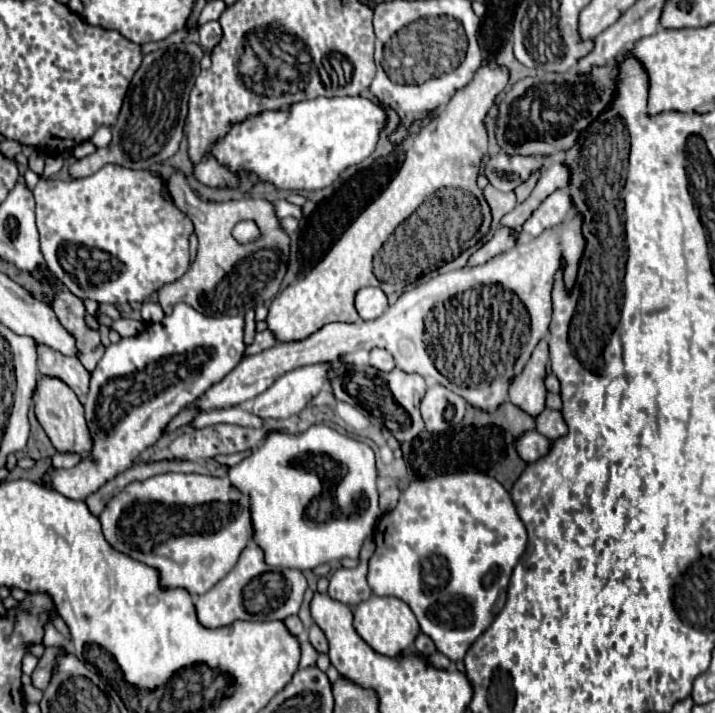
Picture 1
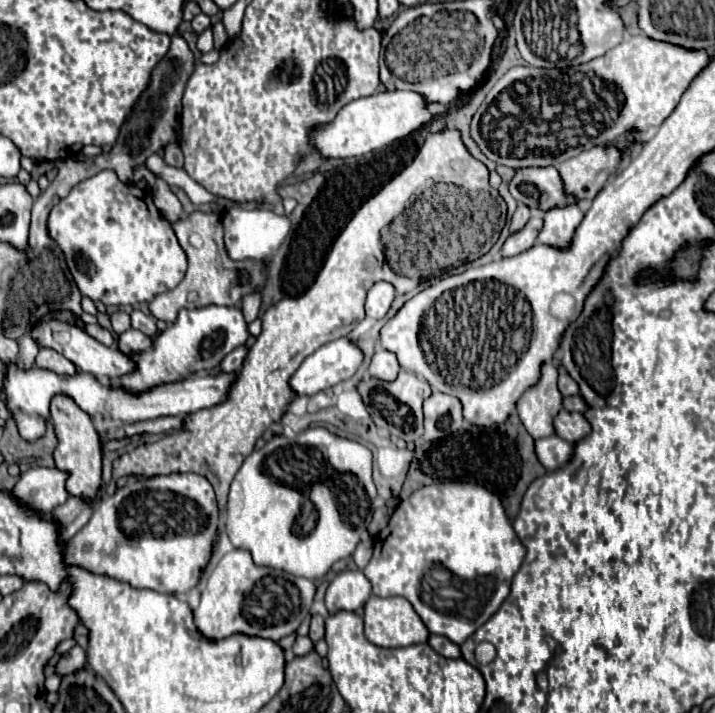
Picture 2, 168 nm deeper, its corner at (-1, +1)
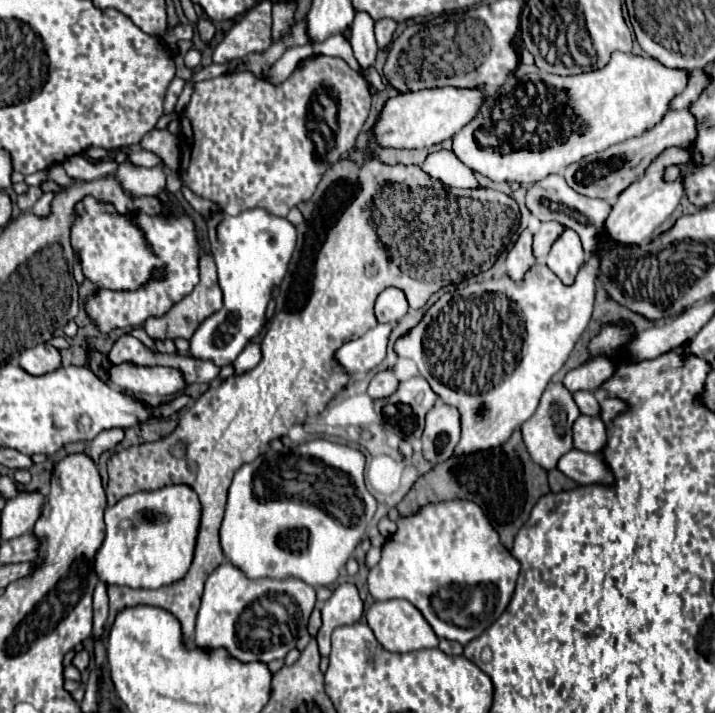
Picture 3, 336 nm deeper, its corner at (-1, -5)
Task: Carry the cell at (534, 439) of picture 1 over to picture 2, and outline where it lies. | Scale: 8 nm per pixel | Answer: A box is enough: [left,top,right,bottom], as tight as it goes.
[536,435,574,471]

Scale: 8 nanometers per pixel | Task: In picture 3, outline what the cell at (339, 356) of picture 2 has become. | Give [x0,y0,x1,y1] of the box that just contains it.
[334,323,392,377]

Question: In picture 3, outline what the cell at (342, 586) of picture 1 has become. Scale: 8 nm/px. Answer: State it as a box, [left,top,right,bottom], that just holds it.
[316,583,364,655]

